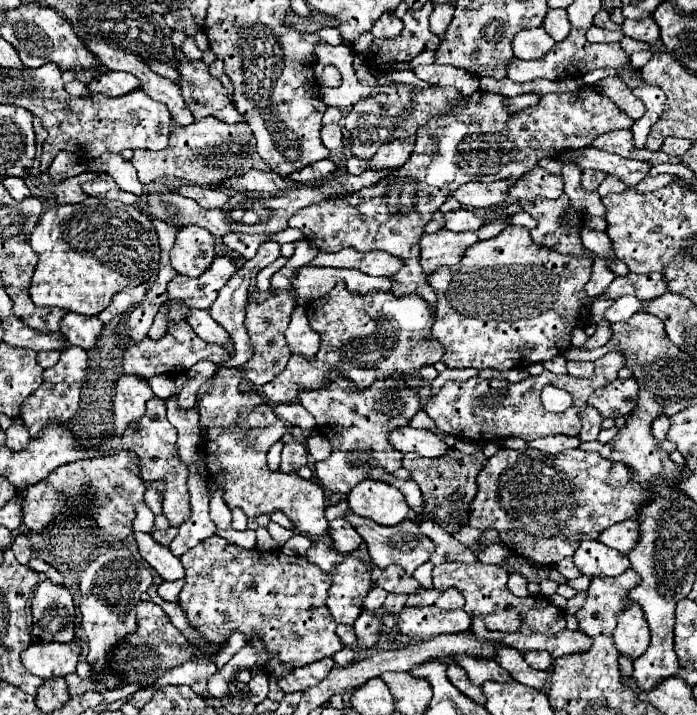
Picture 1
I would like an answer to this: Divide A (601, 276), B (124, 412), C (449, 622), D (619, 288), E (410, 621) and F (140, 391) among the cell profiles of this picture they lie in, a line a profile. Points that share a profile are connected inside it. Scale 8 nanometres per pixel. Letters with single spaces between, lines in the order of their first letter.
A
B F
C E
D

